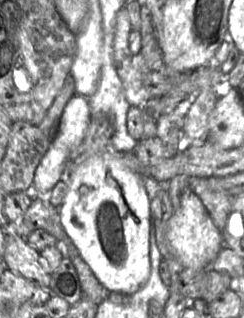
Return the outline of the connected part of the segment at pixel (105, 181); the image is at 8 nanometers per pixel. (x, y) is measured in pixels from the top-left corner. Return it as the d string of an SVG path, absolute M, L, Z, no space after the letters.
M110 147L81 162L69 176L68 191L59 206L59 216L69 240L109 292L132 294L147 282L151 271L150 199L142 177L142 165L133 152L118 152Z

